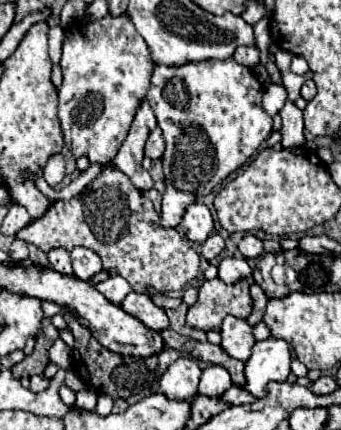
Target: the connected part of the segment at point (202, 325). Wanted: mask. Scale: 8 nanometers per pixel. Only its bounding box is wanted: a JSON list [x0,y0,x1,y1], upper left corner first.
[186,279,252,331]

